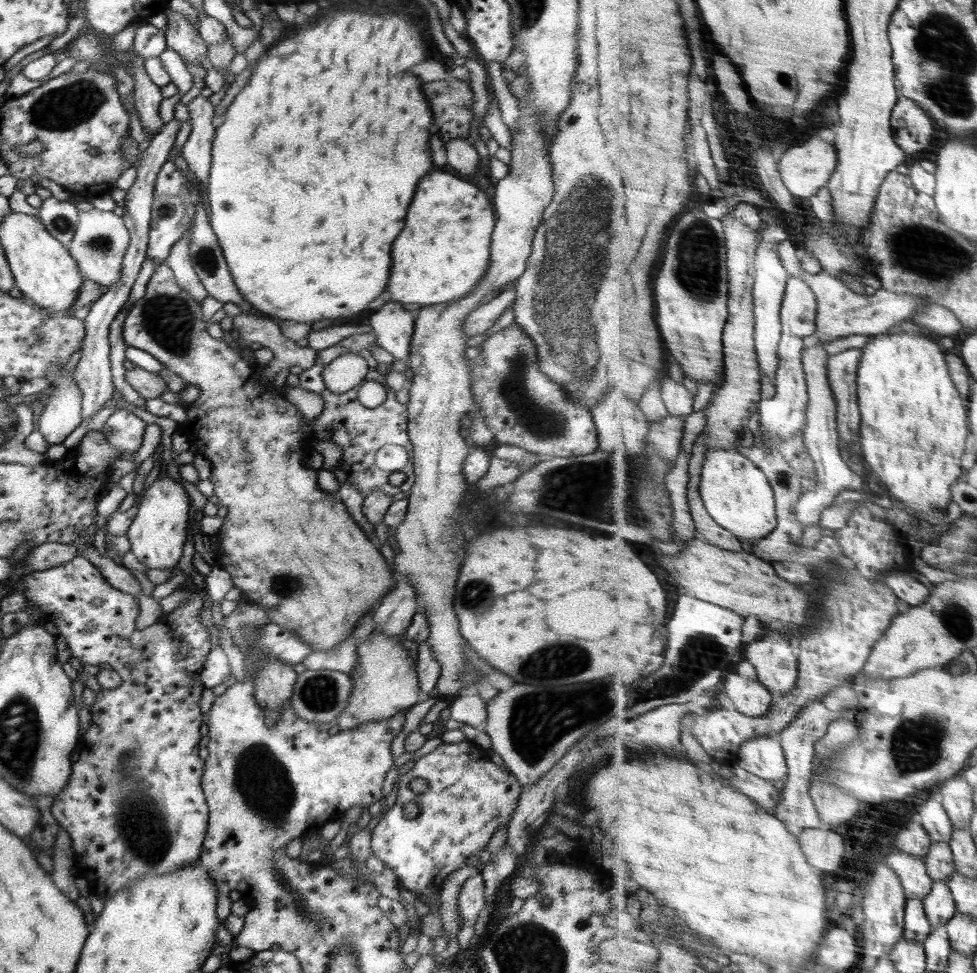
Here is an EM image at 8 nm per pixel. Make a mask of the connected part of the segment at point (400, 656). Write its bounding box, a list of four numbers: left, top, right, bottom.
[336,632,423,732]

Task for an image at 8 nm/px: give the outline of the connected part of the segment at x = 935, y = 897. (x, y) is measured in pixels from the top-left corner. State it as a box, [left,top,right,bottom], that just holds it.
[924,880,958,929]

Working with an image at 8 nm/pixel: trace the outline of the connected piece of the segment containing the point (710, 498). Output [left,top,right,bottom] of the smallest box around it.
[700,448,779,539]

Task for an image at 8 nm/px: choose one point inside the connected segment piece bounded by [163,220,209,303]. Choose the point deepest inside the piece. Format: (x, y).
(178, 260)

